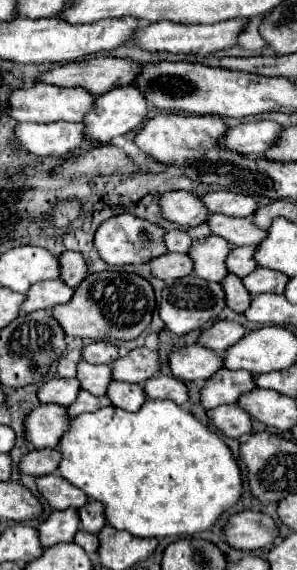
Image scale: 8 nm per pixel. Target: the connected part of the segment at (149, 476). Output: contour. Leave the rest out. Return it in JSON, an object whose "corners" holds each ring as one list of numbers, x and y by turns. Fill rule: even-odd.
{"corners":[[148,399,136,413,118,407,102,407,100,411,84,413,72,419,58,451,62,453,60,475,80,487,90,499,102,501,108,507,108,523,112,527,136,537,182,537,202,533,242,497,242,473,230,447,190,411,168,399]]}

